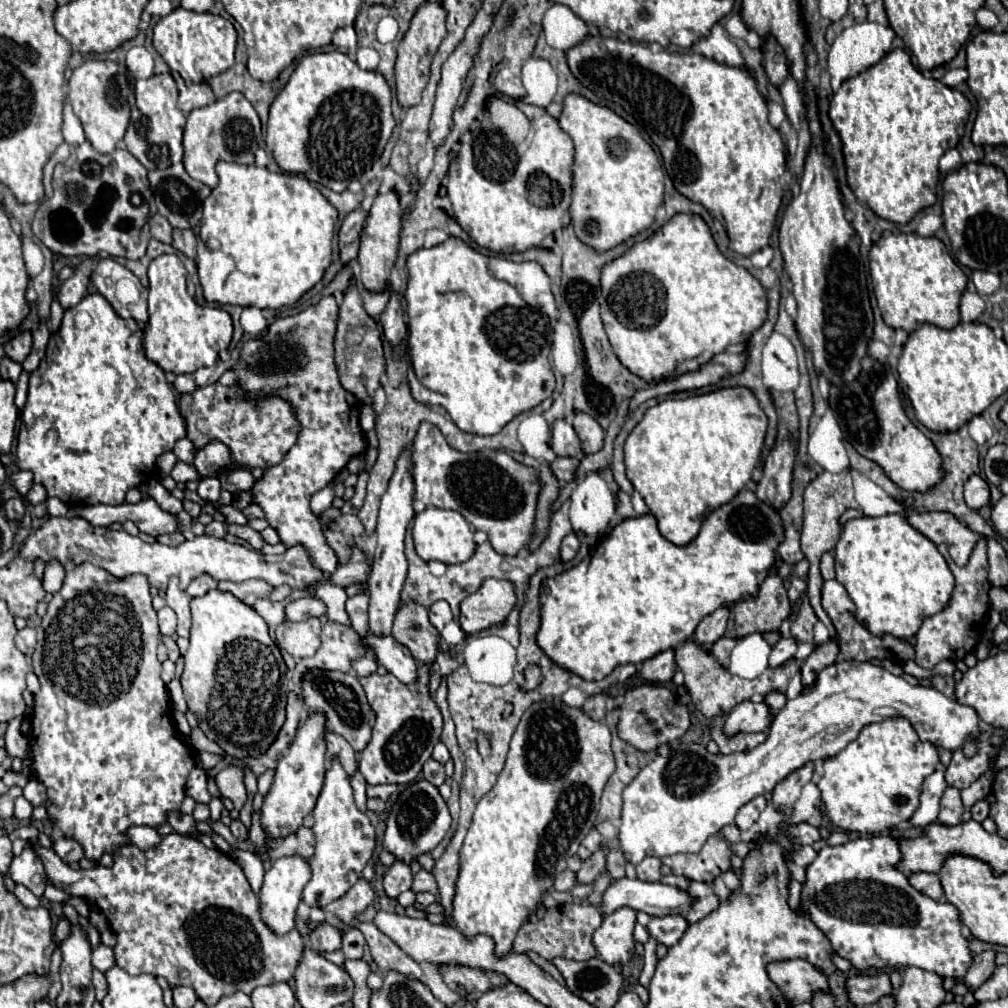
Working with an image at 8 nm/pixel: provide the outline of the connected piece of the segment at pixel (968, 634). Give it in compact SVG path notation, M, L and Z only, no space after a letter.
M980 540L970 556L970 562L966 566L958 566L950 554L948 546L940 544L938 546L940 554L946 558L950 572L956 578L956 588L952 592L952 598L944 610L940 610L936 616L926 618L916 634L916 664L922 668L934 668L940 660L962 660L966 654L974 652L978 642L982 640L982 634L986 630L986 620L988 620L988 560L986 560L986 542Z

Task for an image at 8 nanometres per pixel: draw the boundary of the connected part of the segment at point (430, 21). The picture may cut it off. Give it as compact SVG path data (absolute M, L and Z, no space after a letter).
M426 2L418 8L418 12L412 18L412 24L404 36L404 40L398 44L398 60L396 60L396 98L400 102L402 108L410 108L414 104L418 104L422 90L428 82L430 76L430 64L432 58L438 50L438 46L442 44L444 36L446 36L446 10L436 4L436 2Z

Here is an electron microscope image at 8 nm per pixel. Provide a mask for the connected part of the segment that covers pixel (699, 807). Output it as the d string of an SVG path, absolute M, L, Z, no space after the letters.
M838 660L838 664L832 664L824 668L818 674L818 684L810 688L810 692L800 692L798 698L788 700L782 712L774 718L768 740L760 746L756 746L750 752L740 754L710 754L700 744L682 744L668 758L656 756L642 772L628 784L624 790L624 806L622 806L622 824L620 824L620 850L630 864L640 864L646 856L672 856L678 852L698 852L702 844L712 836L714 832L720 832L726 824L734 822L736 812L750 802L754 796L762 796L766 790L774 790L774 784L778 780L784 780L794 768L800 768L806 764L806 760L820 760L820 758L832 758L838 752L842 752L866 724L880 722L886 718L904 716L914 724L914 730L918 732L922 742L932 742L934 746L940 746L944 750L962 750L964 756L976 754L976 740L980 736L980 718L974 708L962 706L952 698L946 698L942 692L926 686L916 686L906 682L900 676L894 676L892 672L884 670L882 666L874 666L872 662L856 662L856 660Z

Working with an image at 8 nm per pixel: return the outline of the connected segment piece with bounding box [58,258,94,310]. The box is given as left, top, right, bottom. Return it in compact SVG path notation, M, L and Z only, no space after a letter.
M90 258L82 260L82 264L76 266L74 276L68 278L58 292L58 302L62 304L64 310L76 306L84 296L86 296L86 286L88 286L88 278L90 278L90 268L94 268L94 262Z

